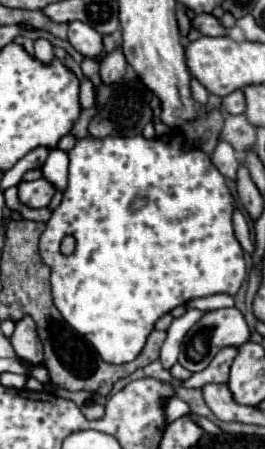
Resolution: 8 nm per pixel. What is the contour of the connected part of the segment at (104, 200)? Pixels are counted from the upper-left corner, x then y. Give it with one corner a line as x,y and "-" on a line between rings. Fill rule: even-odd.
173,130
169,136
157,138
157,140
145,140
143,136
135,138
87,138
75,144
73,150
69,150
69,186
63,192
63,200
57,210
53,210
51,220
47,222
45,232
39,238
39,250
43,262
51,268
51,290
53,290
53,302
57,310
61,312
63,320
85,340
93,344
97,354
109,362
109,364
125,364
131,362
145,346
145,340
149,332
153,330
153,324
167,312
171,312
175,306
187,304
193,298
211,296
219,292
235,294
245,278
245,260
243,260
243,248
239,246
235,234
233,234
233,210
235,210
235,198
225,182
225,178
219,174
219,170
213,166
211,158
201,150
185,152
183,148
183,136
179,130
-
65,236
73,236
77,246
71,256
63,256
59,252
59,244

